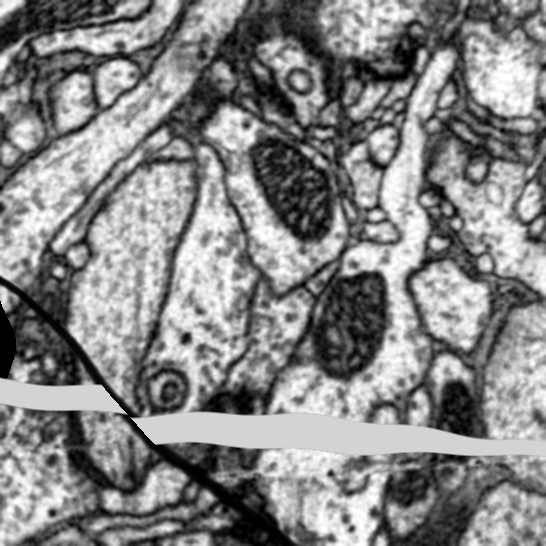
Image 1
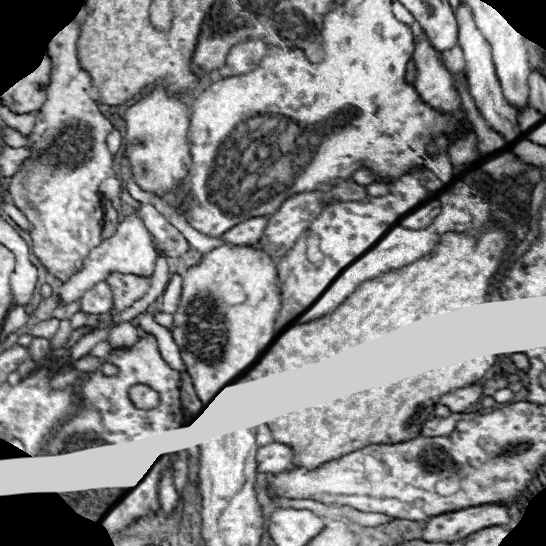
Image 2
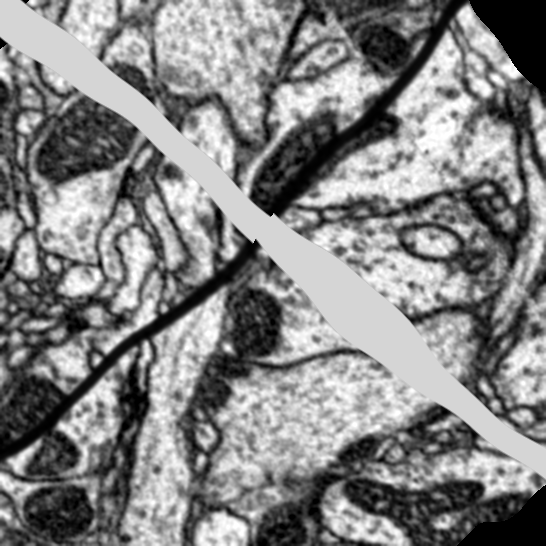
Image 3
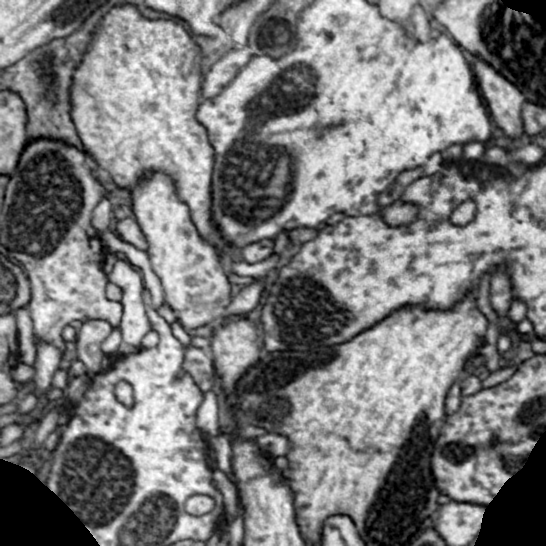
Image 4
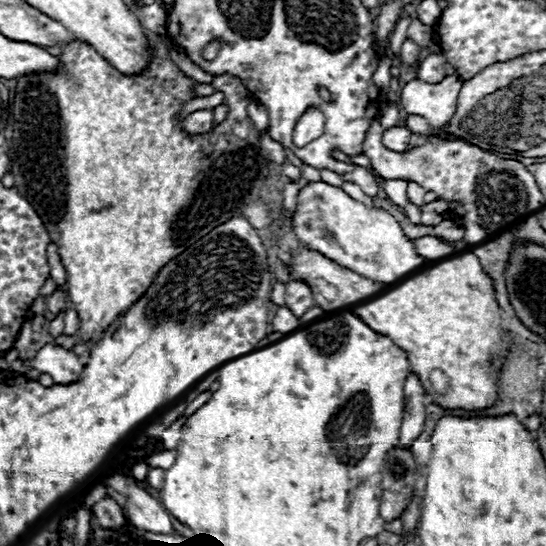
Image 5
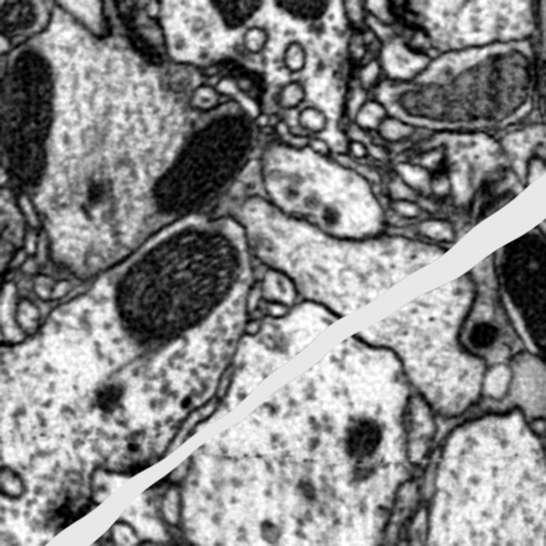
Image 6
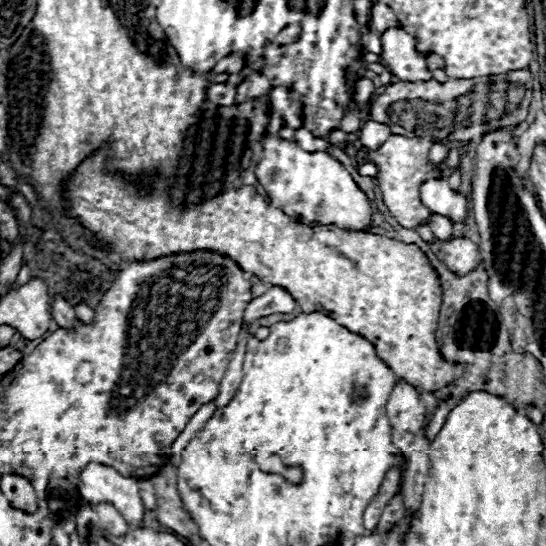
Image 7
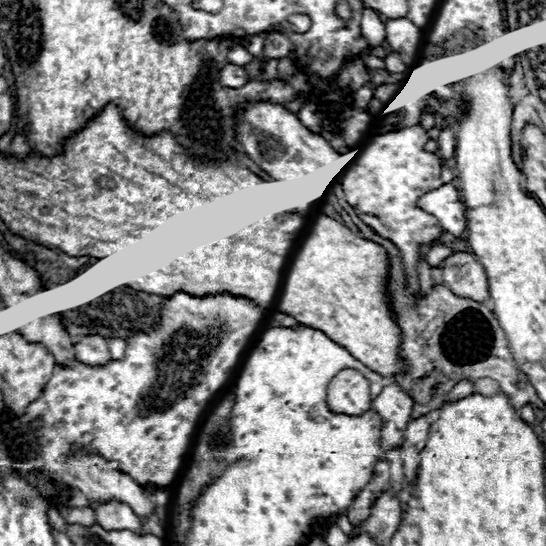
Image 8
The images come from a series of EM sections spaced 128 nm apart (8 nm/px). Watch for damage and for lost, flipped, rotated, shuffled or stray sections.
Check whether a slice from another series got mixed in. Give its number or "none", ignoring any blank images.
none

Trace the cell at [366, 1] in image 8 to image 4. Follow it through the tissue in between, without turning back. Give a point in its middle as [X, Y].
[46, 366]

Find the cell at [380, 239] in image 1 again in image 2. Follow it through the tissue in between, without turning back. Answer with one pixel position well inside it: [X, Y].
[172, 242]

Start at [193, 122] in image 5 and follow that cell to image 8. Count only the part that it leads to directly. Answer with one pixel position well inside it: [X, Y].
[234, 77]

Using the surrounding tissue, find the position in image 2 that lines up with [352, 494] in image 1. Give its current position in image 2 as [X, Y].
[327, 58]

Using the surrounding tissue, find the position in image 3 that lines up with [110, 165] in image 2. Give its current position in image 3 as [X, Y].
[137, 154]

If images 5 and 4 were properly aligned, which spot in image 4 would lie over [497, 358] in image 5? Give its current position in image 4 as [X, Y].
[128, 69]

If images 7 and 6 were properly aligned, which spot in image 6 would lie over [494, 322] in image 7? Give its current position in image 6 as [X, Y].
[499, 329]

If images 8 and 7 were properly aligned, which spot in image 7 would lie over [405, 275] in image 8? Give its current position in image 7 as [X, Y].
[413, 270]

